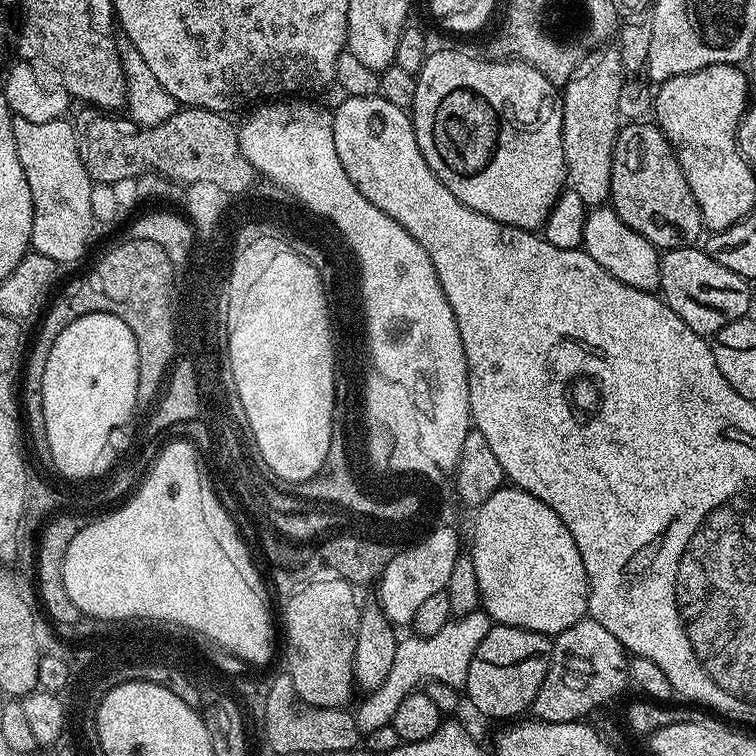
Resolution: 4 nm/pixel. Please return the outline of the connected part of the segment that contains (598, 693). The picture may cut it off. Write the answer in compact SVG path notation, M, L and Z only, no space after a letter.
M585 618L579 620L578 622L574 622L574 626L570 626L566 630L562 630L558 635L554 637L552 640L552 660L548 664L548 673L546 674L546 678L542 682L542 686L538 690L538 694L534 698L534 702L532 703L530 712L535 719L545 720L546 722L570 722L571 720L579 720L583 721L585 719L584 716L587 712L595 713L597 710L595 708L600 708L603 704L608 704L612 699L615 698L616 695L619 694L620 691L625 687L626 689L629 687L630 679L628 677L628 661L630 659L629 653L622 646L622 642L618 638L614 638L614 634L610 634L610 630L606 630L606 626L602 626L602 622L598 622L597 620L593 620L591 618Z

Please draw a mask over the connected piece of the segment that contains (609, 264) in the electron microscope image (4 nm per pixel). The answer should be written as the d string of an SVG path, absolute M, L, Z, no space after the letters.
M611 206L593 207L586 218L586 230L584 231L584 242L582 251L590 254L602 270L606 270L618 282L626 286L634 286L634 290L643 292L656 292L660 286L660 258L661 253L642 234L630 230L622 218Z

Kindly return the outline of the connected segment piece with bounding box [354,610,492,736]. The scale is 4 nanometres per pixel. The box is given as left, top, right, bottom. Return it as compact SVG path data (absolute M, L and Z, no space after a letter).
M477 610L459 615L448 621L437 634L428 636L411 635L399 639L394 652L393 665L386 674L386 679L377 690L367 693L354 715L361 735L378 730L379 727L391 724L399 703L410 693L417 691L428 681L442 681L448 686L462 690L469 673L470 661L474 652L482 644L482 639L491 628L492 621L487 612Z

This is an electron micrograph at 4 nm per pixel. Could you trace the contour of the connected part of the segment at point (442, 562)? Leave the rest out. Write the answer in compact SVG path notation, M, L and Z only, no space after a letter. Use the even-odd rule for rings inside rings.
M433 527L425 540L417 539L411 547L406 547L404 551L398 553L386 566L384 573L378 577L378 585L380 584L378 603L393 625L411 625L414 614L418 614L418 609L422 607L422 602L426 602L426 598L431 598L433 594L447 589L450 573L454 570L454 562L462 554L458 536L455 527L451 527L449 532L439 532Z

